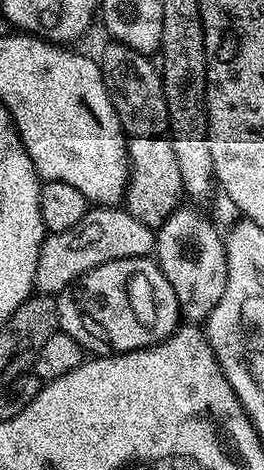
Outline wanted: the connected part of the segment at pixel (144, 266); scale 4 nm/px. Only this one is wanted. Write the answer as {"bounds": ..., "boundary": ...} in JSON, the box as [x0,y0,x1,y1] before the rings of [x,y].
{"bounds":[56,257,183,357],"boundary":[[[149,257],[107,261],[107,265],[99,265],[67,285],[67,289],[56,296],[56,300],[58,328],[70,335],[86,352],[97,357],[122,355],[128,351],[144,351],[146,347],[156,347],[168,340],[183,319],[175,289],[171,289],[171,281],[167,281],[161,268]]]}

